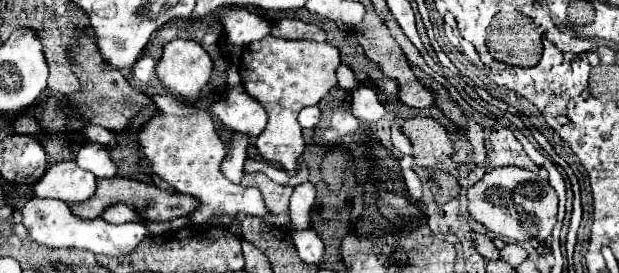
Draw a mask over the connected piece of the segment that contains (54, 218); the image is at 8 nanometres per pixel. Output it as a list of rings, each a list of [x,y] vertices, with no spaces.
[[[30,198],[26,206],[22,208],[22,224],[28,228],[30,238],[42,246],[48,248],[82,248],[92,254],[104,254],[104,256],[120,256],[120,254],[132,254],[136,246],[150,236],[148,228],[142,224],[110,224],[102,218],[94,220],[80,220],[72,216],[70,208],[60,200],[50,198]]]

